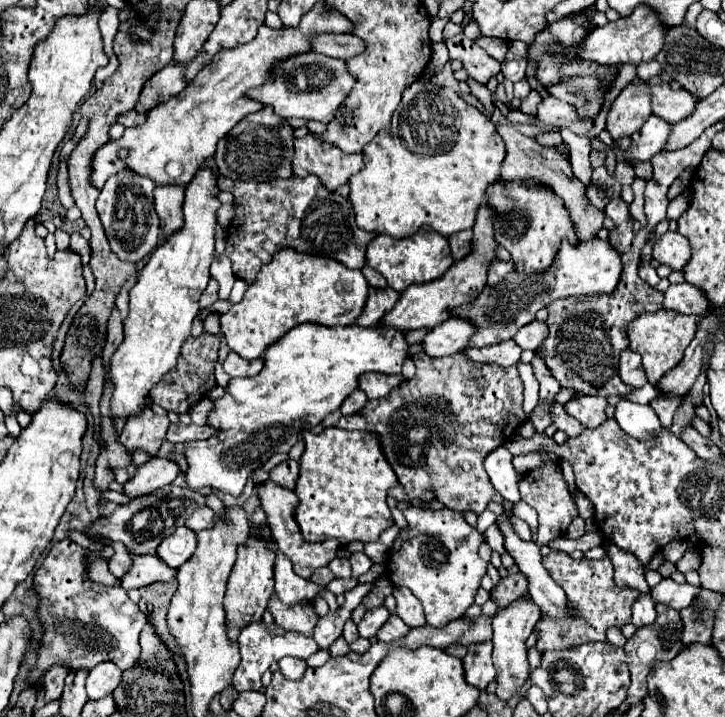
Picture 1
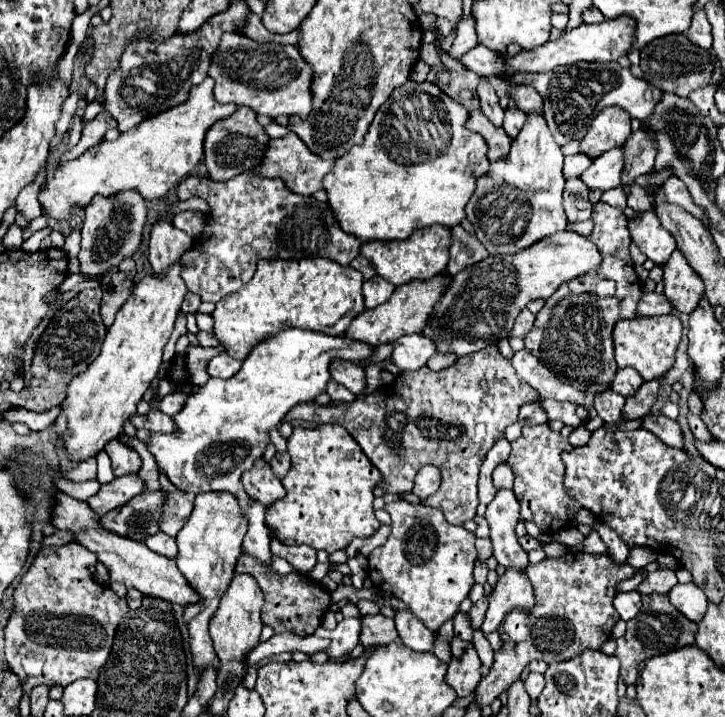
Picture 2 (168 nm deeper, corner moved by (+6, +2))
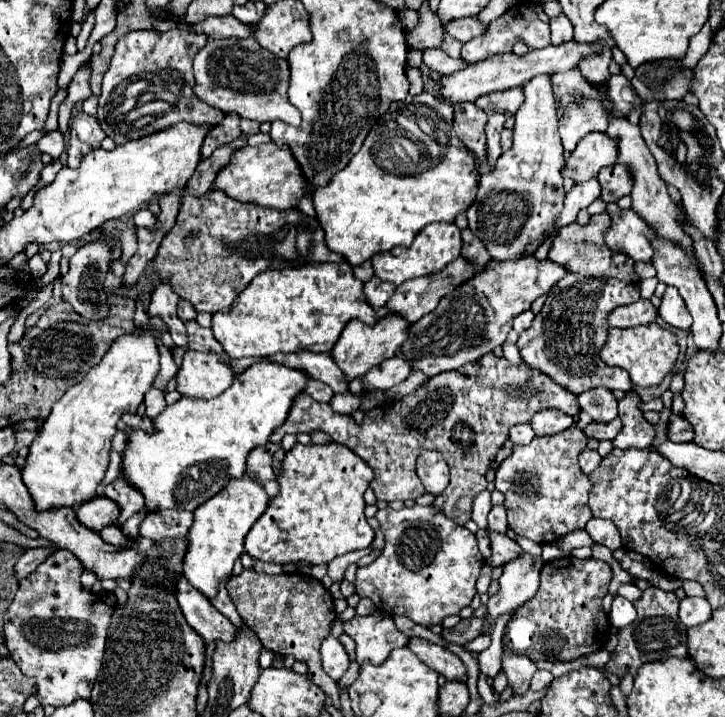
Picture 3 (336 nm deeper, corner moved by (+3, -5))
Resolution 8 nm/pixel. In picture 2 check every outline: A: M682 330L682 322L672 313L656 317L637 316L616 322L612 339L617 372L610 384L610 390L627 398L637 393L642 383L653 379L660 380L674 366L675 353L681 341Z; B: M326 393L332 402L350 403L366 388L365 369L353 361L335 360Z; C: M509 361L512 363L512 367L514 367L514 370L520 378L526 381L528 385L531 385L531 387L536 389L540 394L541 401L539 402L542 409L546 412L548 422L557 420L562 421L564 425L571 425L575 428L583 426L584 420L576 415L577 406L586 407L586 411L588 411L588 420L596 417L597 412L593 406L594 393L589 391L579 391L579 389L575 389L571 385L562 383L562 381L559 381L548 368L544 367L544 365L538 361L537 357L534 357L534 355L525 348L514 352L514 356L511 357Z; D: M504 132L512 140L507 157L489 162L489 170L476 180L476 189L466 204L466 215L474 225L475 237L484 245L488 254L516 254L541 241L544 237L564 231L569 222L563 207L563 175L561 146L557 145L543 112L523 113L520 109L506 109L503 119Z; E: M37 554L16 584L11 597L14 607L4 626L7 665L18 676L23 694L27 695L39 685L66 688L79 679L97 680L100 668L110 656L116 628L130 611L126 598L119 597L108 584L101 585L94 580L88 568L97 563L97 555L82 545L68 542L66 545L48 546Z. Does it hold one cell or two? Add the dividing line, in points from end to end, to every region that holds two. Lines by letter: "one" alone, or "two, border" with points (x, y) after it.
A: two, border (617, 368), (631, 366), (645, 381)
B: two, border (331, 380), (336, 380), (356, 396)
C: two, border (541, 398), (550, 397), (556, 400), (567, 400), (577, 405)
D: two, border (527, 114), (524, 118), (524, 123), (512, 140)
E: one

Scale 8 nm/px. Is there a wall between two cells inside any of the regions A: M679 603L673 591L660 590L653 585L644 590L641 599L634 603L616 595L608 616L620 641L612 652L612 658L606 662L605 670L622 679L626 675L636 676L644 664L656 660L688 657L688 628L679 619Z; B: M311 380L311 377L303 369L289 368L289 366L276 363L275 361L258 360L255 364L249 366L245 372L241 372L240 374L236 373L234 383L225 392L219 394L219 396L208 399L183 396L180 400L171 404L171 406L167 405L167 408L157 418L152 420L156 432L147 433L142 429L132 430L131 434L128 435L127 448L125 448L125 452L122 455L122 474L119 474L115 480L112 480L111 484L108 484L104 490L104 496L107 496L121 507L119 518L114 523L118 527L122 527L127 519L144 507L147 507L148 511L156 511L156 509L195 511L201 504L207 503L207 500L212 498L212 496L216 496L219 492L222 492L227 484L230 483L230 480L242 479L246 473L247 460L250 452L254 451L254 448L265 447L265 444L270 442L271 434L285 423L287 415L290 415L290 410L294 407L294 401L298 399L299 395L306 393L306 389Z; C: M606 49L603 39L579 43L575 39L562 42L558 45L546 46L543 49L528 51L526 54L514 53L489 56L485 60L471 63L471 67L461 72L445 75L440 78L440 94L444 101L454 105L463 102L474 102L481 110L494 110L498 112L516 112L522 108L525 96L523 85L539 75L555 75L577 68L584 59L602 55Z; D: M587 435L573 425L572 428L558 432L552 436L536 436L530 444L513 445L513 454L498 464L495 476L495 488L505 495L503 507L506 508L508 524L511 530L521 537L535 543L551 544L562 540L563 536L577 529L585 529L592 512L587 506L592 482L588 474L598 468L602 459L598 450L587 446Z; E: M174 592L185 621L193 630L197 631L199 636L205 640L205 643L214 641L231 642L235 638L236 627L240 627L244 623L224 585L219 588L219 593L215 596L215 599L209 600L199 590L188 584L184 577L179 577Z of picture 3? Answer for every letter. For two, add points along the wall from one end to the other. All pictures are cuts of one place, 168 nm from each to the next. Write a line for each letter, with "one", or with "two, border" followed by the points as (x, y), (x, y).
A: two, border (634, 603), (636, 611), (634, 620), (624, 627), (615, 630)
B: two, border (122, 472), (123, 476), (142, 494), (146, 506)
C: two, border (521, 87), (515, 86), (509, 89), (491, 91), (473, 101)
D: two, border (586, 447), (578, 454), (577, 460), (578, 465), (587, 474)
E: two, border (211, 600), (223, 614), (236, 626)

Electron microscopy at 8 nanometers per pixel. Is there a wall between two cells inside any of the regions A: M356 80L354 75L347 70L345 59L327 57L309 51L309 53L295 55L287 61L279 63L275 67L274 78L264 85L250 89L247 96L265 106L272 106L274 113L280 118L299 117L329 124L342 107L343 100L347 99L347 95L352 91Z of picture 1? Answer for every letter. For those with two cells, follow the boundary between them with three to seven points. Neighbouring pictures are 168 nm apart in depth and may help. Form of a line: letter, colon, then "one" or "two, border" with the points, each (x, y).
A: one

